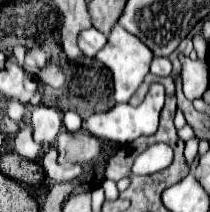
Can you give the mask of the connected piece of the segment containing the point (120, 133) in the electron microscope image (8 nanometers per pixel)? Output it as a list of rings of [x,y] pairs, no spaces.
[[[152,83],[148,93],[146,93],[146,97],[144,97],[144,101],[138,107],[132,107],[128,103],[116,103],[110,111],[90,115],[82,123],[82,127],[86,131],[90,131],[96,139],[106,139],[106,141],[114,141],[114,143],[126,145],[126,143],[132,143],[134,139],[138,139],[142,135],[154,135],[156,133],[158,117],[160,117],[162,107],[164,107],[164,87],[160,83]]]

